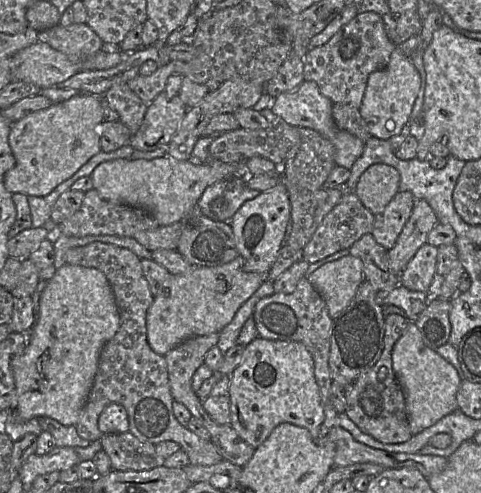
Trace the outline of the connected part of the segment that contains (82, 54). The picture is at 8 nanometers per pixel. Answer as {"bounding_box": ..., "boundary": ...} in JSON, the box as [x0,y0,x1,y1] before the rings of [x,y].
{"bounding_box":[38,23,104,63],"boundary":[[[86,23],[70,26],[58,24],[39,31],[38,42],[47,43],[74,63],[80,63],[104,47],[102,40]]]}

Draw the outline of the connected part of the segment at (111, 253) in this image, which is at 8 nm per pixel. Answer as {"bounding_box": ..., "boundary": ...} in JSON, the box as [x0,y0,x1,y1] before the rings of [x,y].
{"bounding_box":[65,242,223,466],"boundary":[[[92,242],[67,250],[65,262],[101,271],[110,283],[120,314],[120,327],[100,352],[92,389],[75,425],[79,436],[91,442],[100,440],[103,436],[98,427],[101,412],[108,404],[119,403],[127,411],[129,431],[139,440],[154,445],[165,441],[176,442],[194,466],[211,466],[223,461],[211,440],[203,440],[182,426],[173,413],[174,399],[169,386],[165,356],[156,354],[147,340],[146,315],[153,296],[142,271],[141,259],[129,249]]]}

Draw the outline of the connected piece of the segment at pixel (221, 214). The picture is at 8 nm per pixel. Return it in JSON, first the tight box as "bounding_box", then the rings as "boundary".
{"bounding_box":[197,177,259,222],"boundary":[[[232,177],[208,186],[197,205],[213,221],[230,222],[234,214],[259,191],[250,189],[243,177]]]}

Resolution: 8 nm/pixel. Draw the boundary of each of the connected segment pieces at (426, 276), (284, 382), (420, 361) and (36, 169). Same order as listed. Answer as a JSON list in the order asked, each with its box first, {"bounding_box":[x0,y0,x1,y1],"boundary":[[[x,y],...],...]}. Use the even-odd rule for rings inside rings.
[{"bounding_box":[400,243,438,294],"boundary":[[[425,243],[400,274],[400,284],[411,291],[428,294],[434,289],[438,248]]]},{"bounding_box":[229,336,325,448],"boundary":[[[258,336],[245,346],[241,364],[234,370],[229,388],[230,426],[253,448],[258,448],[282,423],[290,423],[307,429],[317,442],[321,425],[325,420],[321,395],[314,374],[314,360],[303,343],[268,340]]]},{"bounding_box":[392,321,461,436],"boundary":[[[412,321],[394,345],[392,367],[405,398],[408,423],[412,436],[431,427],[444,416],[456,411],[457,392],[461,379],[454,366],[428,348]]]},{"bounding_box":[4,93,104,196],"boundary":[[[81,93],[12,123],[9,145],[15,166],[4,176],[5,188],[26,196],[46,196],[101,151],[98,128],[104,121],[100,98]]]}]

